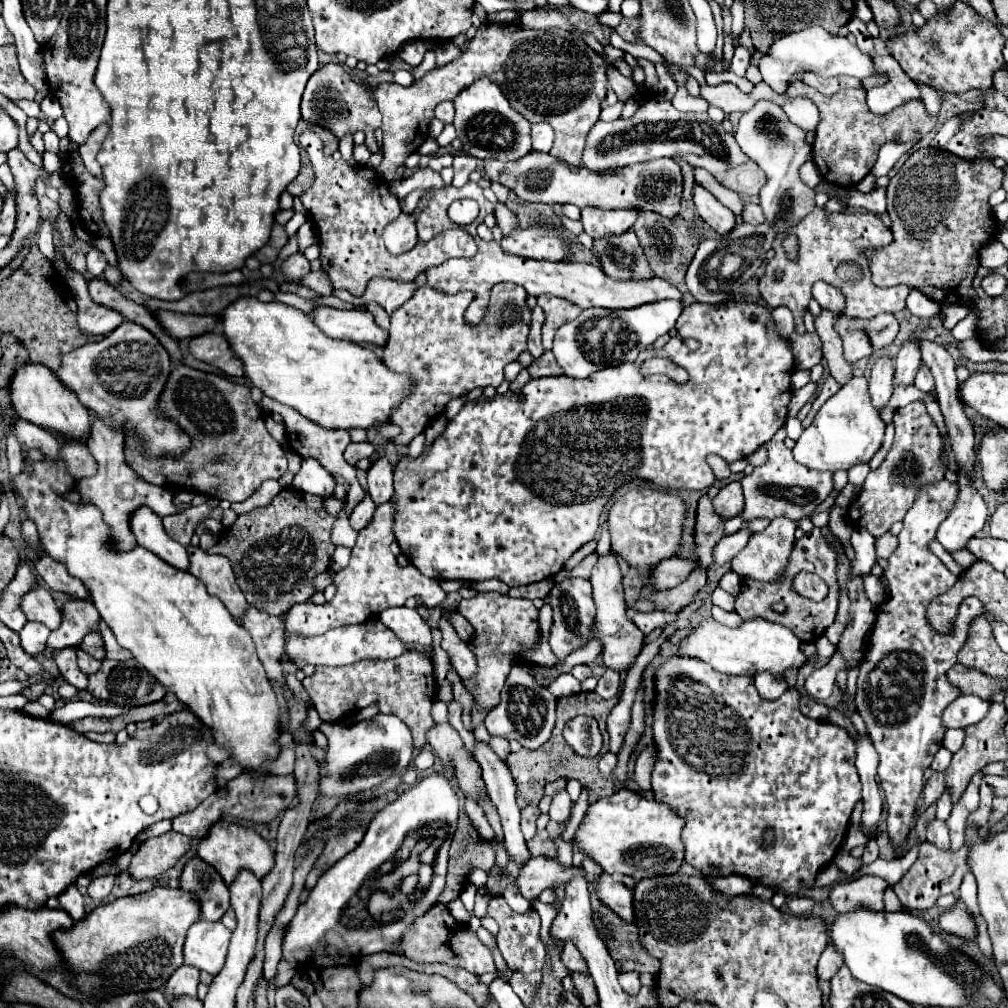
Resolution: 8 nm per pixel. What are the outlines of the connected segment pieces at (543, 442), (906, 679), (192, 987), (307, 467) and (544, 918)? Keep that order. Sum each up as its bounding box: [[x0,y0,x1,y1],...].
[[393,301,795,587],[855,479,983,859],[165,965,199,1005],[293,459,335,495],[531,887,565,949]]

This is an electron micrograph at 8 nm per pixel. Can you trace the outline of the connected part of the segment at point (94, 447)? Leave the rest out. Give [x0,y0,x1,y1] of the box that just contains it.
[77,413,177,551]

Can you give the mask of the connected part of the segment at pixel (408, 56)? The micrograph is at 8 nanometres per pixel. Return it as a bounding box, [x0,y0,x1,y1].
[399,41,427,65]

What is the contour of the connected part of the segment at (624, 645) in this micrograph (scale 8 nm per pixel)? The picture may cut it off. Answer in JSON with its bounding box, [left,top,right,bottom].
[589,553,643,673]

